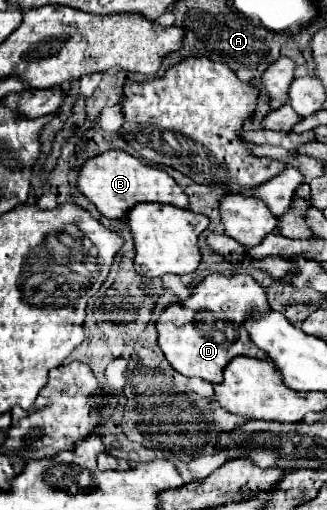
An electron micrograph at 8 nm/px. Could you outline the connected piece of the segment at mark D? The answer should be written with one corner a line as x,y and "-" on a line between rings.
212,273
194,289
194,295
190,295
184,305
176,303
162,311
160,321
156,323
160,349
178,373
186,377
200,377
210,383
222,383
222,371
234,357
268,357
250,341
250,335
244,329
244,321
254,311
268,313
270,305
266,291
252,275

